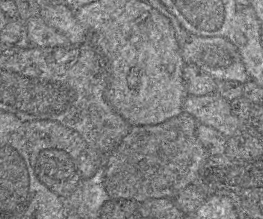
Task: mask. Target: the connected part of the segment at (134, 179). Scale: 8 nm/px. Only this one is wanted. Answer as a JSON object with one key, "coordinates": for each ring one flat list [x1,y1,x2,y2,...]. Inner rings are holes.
{"coordinates":[[182,112,161,124,133,126,120,143,104,158,104,185,110,199,133,200,137,203,149,199,174,199,183,189,196,182,198,173,209,157,196,136,198,122,186,112]]}

